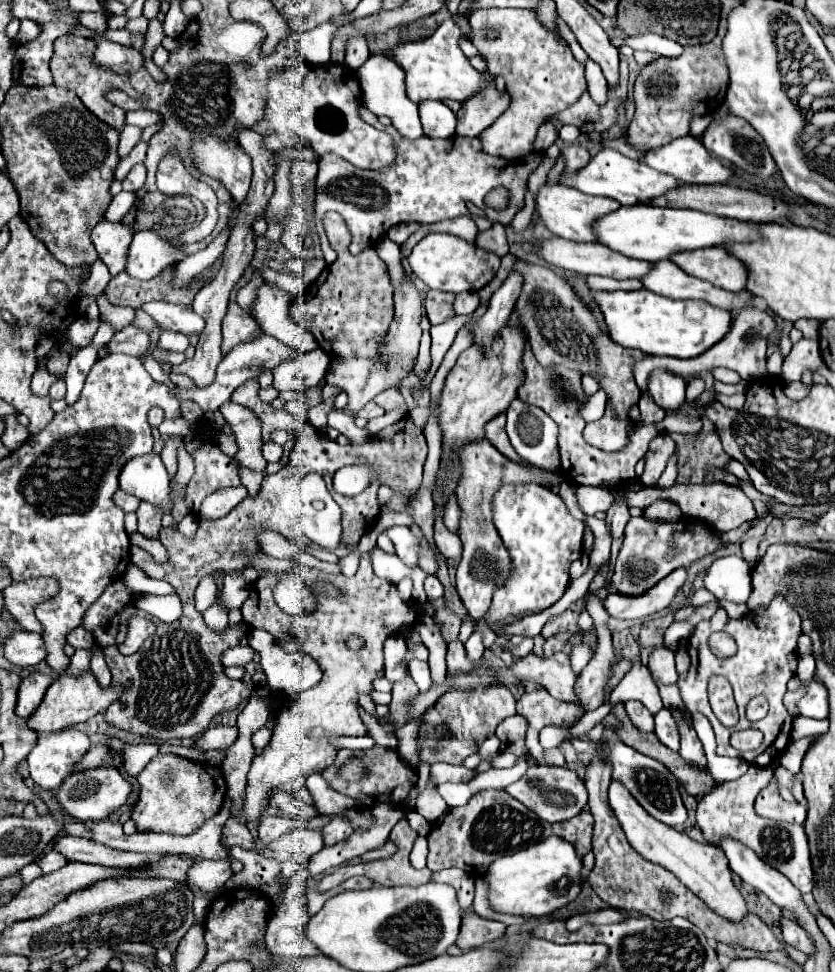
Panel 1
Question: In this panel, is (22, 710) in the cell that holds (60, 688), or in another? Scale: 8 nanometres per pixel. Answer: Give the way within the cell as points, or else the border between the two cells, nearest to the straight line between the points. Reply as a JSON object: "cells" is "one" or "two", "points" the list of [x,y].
{"cells":"two","points":[[26,720],[29,720],[29,717],[36,713],[37,707],[43,702],[45,691],[54,681],[54,678]]}

